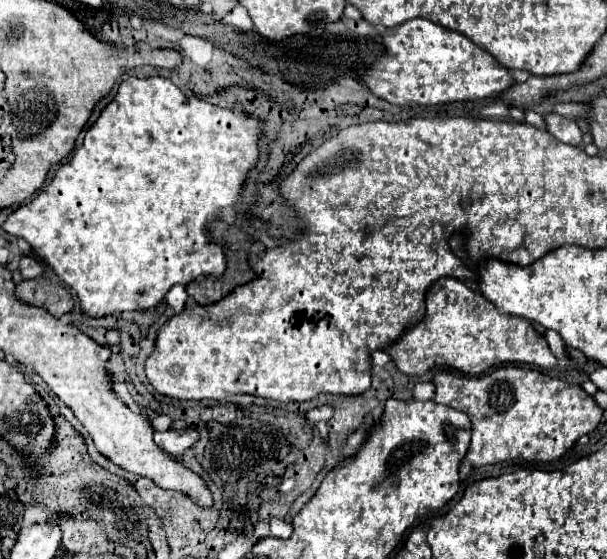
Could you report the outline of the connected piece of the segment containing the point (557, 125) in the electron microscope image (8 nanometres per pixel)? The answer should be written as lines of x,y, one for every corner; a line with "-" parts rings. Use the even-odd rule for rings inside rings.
550,113
546,115
546,123
548,123
548,131
562,143
580,147
582,145
582,131
574,121
568,121
564,117
560,117
558,113

